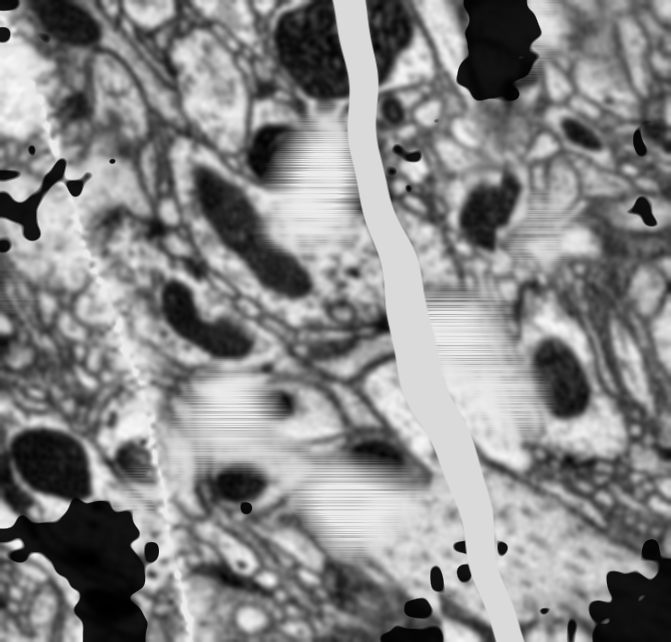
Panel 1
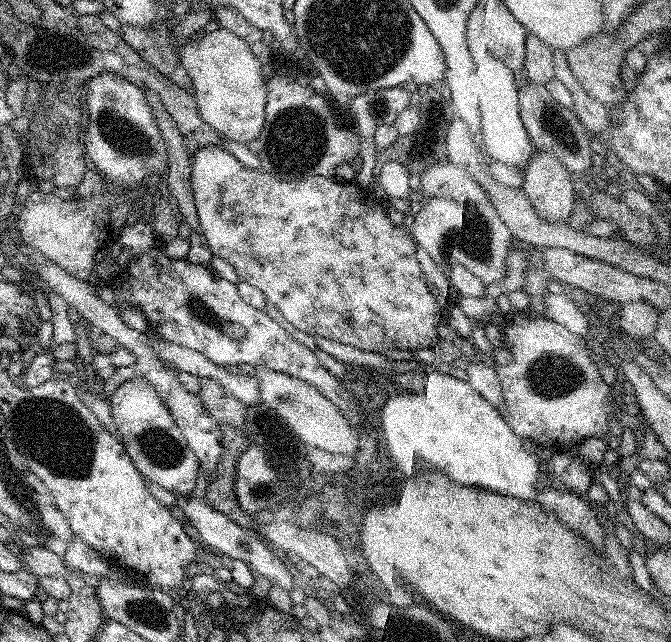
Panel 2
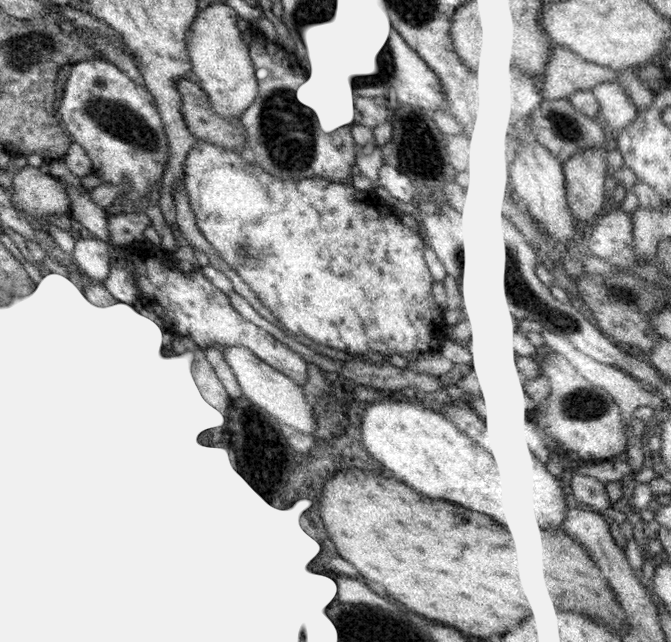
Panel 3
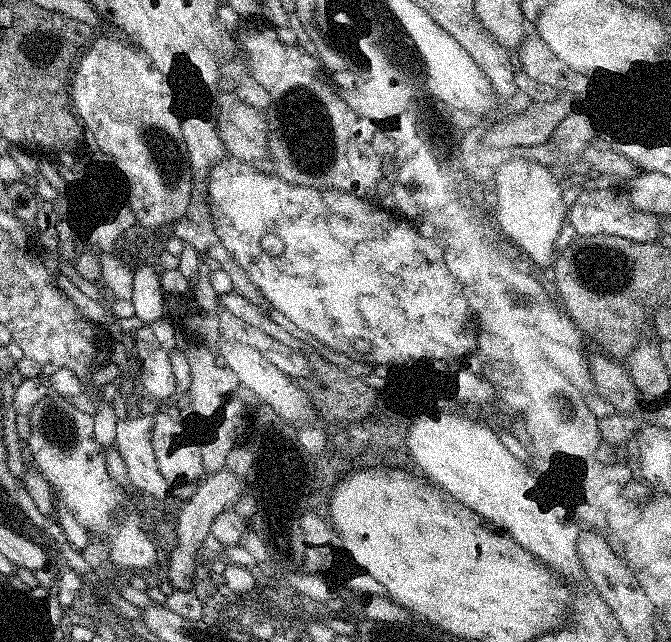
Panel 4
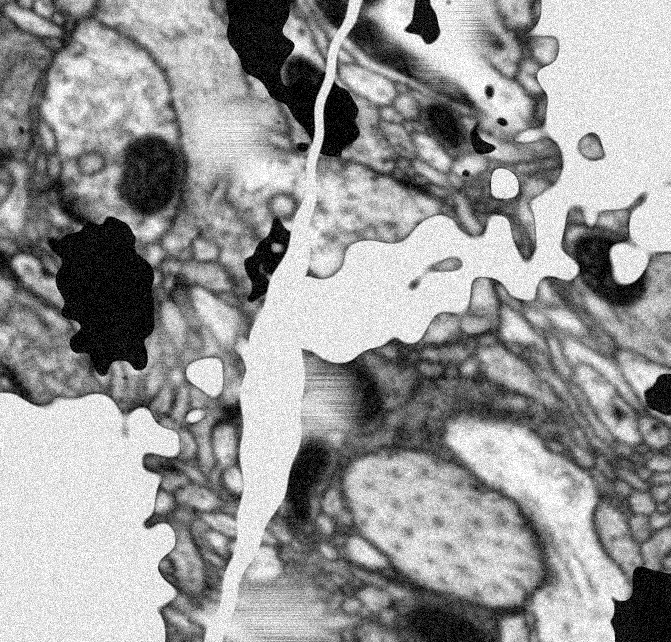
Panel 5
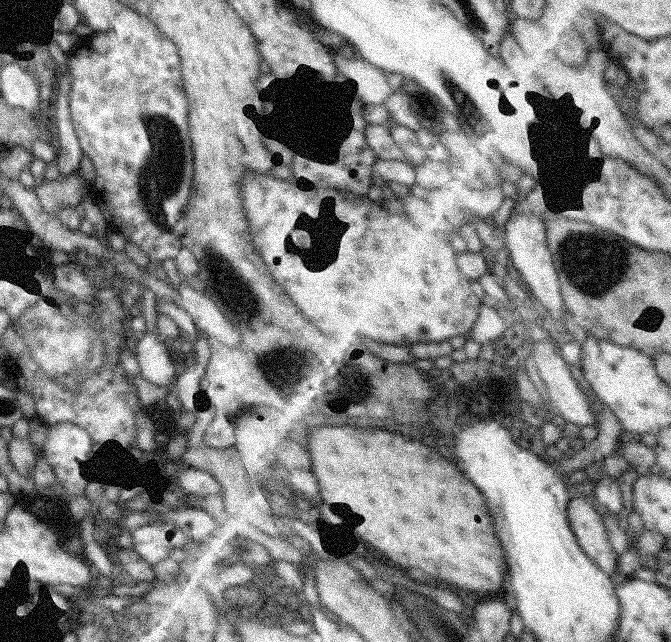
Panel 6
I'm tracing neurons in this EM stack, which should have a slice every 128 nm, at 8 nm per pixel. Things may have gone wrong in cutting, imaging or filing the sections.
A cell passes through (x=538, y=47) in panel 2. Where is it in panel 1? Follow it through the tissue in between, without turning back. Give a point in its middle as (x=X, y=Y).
(x=558, y=86)

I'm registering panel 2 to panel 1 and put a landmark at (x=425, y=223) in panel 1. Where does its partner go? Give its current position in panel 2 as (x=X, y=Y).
(x=395, y=240)

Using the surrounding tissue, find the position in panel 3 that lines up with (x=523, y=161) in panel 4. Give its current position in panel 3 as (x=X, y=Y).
(x=545, y=176)

